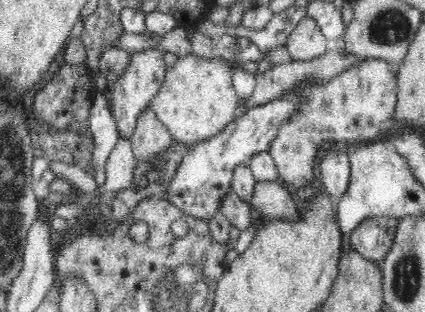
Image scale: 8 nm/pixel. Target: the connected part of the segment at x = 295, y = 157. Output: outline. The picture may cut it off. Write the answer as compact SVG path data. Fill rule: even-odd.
M366 56L358 60L356 65L342 71L334 79L324 82L323 86L315 87L308 93L308 97L302 103L300 115L292 121L286 121L280 125L279 133L269 147L270 155L275 161L280 181L286 181L294 189L304 189L308 183L318 181L315 175L316 155L324 143L335 143L337 146L346 146L347 143L368 143L382 136L382 131L388 125L388 119L392 116L397 102L397 76L388 70L388 61Z

